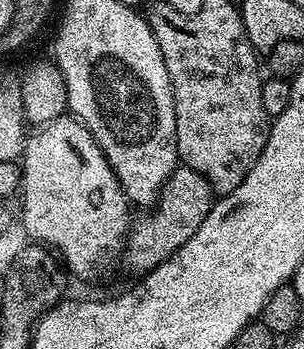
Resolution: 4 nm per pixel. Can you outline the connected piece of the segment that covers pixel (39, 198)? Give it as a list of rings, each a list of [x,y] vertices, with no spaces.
[[[71,115],[54,119],[48,125],[39,126],[36,133],[24,143],[24,155],[20,170],[19,192],[24,193],[24,206],[18,209],[18,221],[33,237],[35,244],[47,247],[62,262],[69,274],[92,281],[104,273],[124,251],[124,242],[130,228],[130,202],[124,188],[118,183],[108,162],[108,156],[101,151],[98,143],[86,131],[81,121]]]

